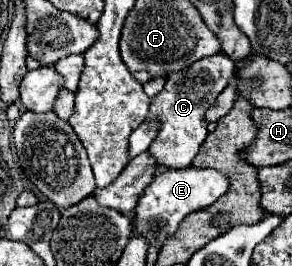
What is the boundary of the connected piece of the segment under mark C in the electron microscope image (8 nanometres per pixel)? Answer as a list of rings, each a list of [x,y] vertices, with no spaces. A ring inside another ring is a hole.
[[[220,52],[210,58],[202,58],[202,60],[194,62],[190,68],[186,68],[182,72],[174,72],[174,74],[170,74],[170,78],[166,78],[166,86],[152,100],[150,114],[148,114],[148,120],[160,118],[160,122],[162,122],[158,136],[154,138],[154,142],[148,148],[160,166],[180,170],[180,168],[188,168],[192,164],[194,156],[198,154],[200,144],[208,136],[204,112],[214,104],[216,96],[228,86],[230,78],[234,76],[234,68],[236,68],[234,60]]]

